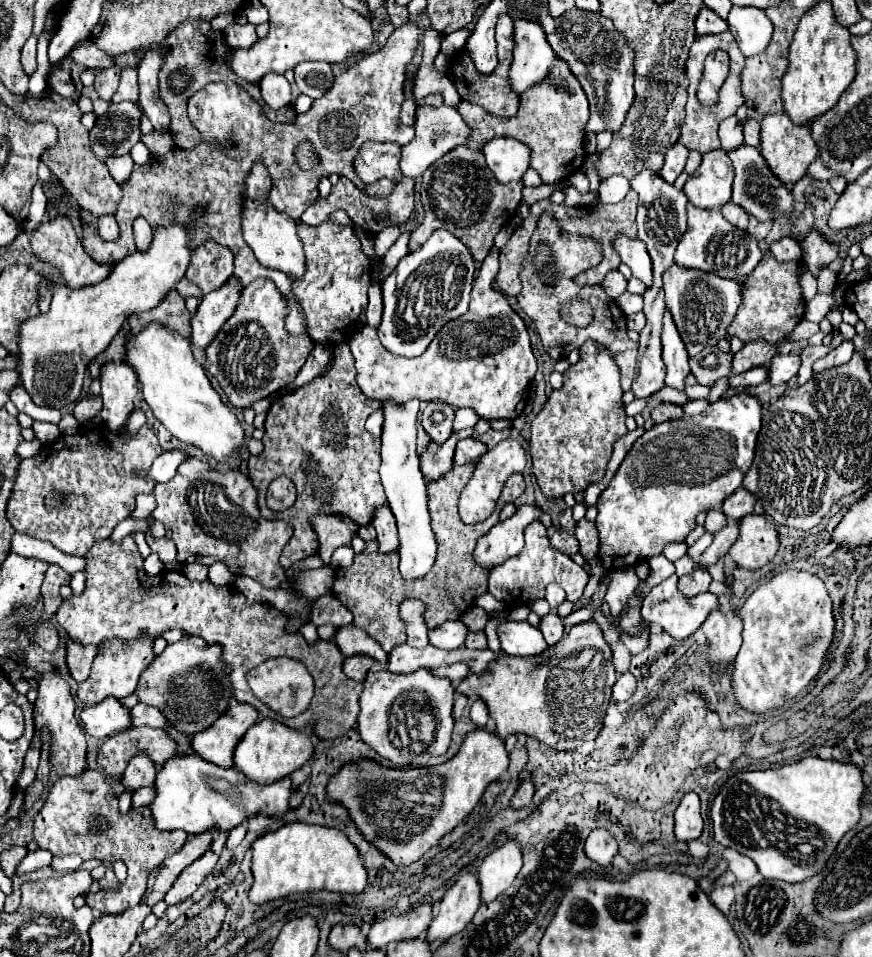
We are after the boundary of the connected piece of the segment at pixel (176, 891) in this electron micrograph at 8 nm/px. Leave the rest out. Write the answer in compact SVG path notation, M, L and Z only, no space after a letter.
M220 832L216 834L214 842L210 844L210 848L204 852L204 856L200 856L200 860L194 860L188 868L184 868L184 872L176 878L174 886L168 890L164 902L168 906L174 906L174 904L180 904L184 902L186 898L190 898L196 888L202 884L202 880L214 870L216 862L218 862L218 856L220 852L224 850L224 844L226 844L226 838L228 834L226 832Z

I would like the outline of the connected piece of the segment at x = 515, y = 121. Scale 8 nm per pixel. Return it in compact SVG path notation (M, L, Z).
M556 60L556 68L552 68L552 76L548 78L548 84L540 86L540 88L532 88L532 92L524 92L522 102L520 102L520 110L514 118L498 118L492 116L490 112L486 112L484 108L480 108L478 104L466 102L462 100L456 110L460 112L462 120L468 124L470 128L470 136L466 142L466 148L474 150L474 152L482 152L484 144L490 142L496 136L512 136L524 144L528 144L532 148L532 160L530 166L540 174L540 178L544 180L544 184L552 184L556 180L568 178L570 174L574 174L576 170L580 170L580 166L586 160L586 152L584 152L584 132L582 128L586 126L588 118L590 118L590 110L588 110L588 98L584 96L584 90L580 88L580 82L572 76L572 72L568 72L568 66L562 60Z

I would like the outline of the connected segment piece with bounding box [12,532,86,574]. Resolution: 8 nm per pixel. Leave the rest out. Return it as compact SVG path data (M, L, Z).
M16 532L12 536L12 552L24 556L24 558L38 558L38 560L46 560L46 562L54 562L60 568L64 568L66 572L84 572L86 570L86 556L84 558L70 558L64 552L60 552L58 548L40 542L36 538L30 538L26 534Z

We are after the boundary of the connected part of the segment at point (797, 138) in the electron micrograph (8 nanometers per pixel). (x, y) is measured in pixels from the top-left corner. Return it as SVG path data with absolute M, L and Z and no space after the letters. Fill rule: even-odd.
M786 112L764 116L764 120L762 120L762 144L760 144L760 150L764 150L764 158L768 160L772 172L784 184L798 182L806 174L808 166L818 156L818 148L816 148L816 142L812 138L810 126L808 124L796 124L796 122L792 122Z

